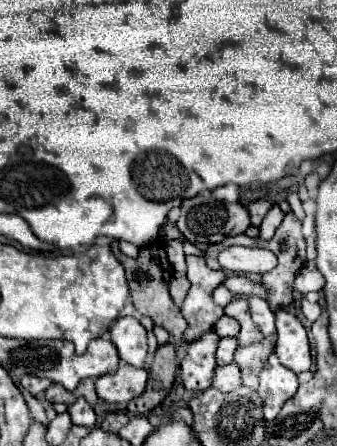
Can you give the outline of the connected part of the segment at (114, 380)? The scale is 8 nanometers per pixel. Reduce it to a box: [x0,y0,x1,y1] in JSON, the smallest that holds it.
[94,362,148,402]

